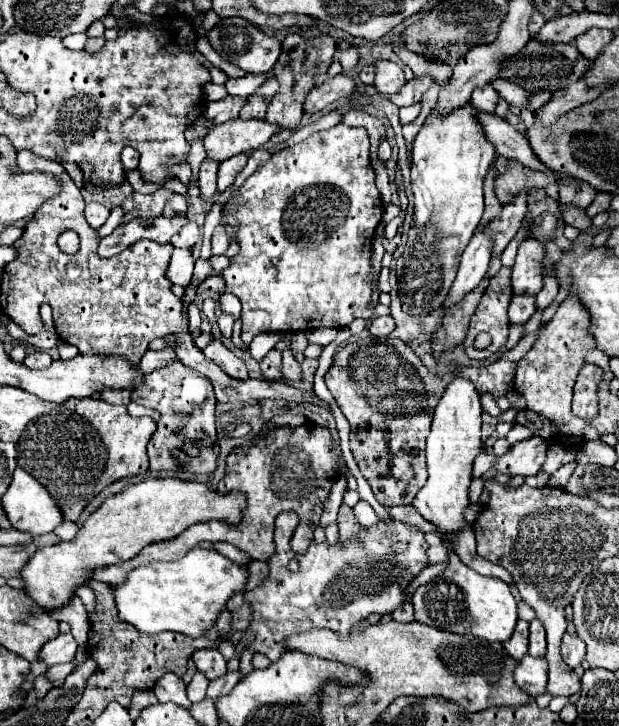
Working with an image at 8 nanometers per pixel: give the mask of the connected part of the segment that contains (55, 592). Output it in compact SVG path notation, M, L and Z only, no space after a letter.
M148 478L140 484L132 484L124 492L106 498L104 504L86 520L86 524L80 528L80 532L76 534L76 538L72 542L60 542L58 546L40 548L30 558L30 562L22 570L22 578L28 584L26 594L34 600L34 604L38 604L40 610L60 608L70 602L76 586L80 586L88 578L92 578L92 572L98 566L122 564L122 562L134 558L144 546L148 546L152 542L164 542L164 540L176 538L178 534L182 534L182 530L186 530L188 526L198 524L198 522L220 520L220 522L228 522L230 526L232 524L236 526L242 520L244 510L246 510L246 496L238 494L236 490L234 490L234 494L218 494L218 490L212 490L206 484L184 482L184 480L176 480L176 478L164 478L164 480Z

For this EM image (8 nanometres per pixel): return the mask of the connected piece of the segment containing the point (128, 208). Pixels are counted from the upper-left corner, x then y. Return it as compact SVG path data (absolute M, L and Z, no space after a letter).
M160 188L160 190L152 192L152 194L132 192L120 204L120 208L124 210L122 224L126 224L126 222L130 222L134 218L156 218L156 216L162 216L162 210L164 210L170 194L174 194L170 188Z

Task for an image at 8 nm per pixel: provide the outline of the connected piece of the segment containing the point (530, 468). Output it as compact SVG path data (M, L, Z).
M532 436L528 440L512 444L510 450L498 458L494 468L510 476L516 476L516 474L534 476L542 470L542 464L546 460L546 450L548 450L546 440Z

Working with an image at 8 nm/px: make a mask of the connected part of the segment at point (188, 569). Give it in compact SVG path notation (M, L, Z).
M194 548L176 562L150 562L146 566L132 570L126 584L116 586L114 598L116 598L120 620L134 624L144 634L158 634L164 630L172 630L172 632L180 632L180 634L186 634L192 638L200 638L200 636L206 636L214 628L218 614L226 608L226 602L236 592L244 592L246 582L248 582L246 566L232 562L230 558L222 556L216 550Z

